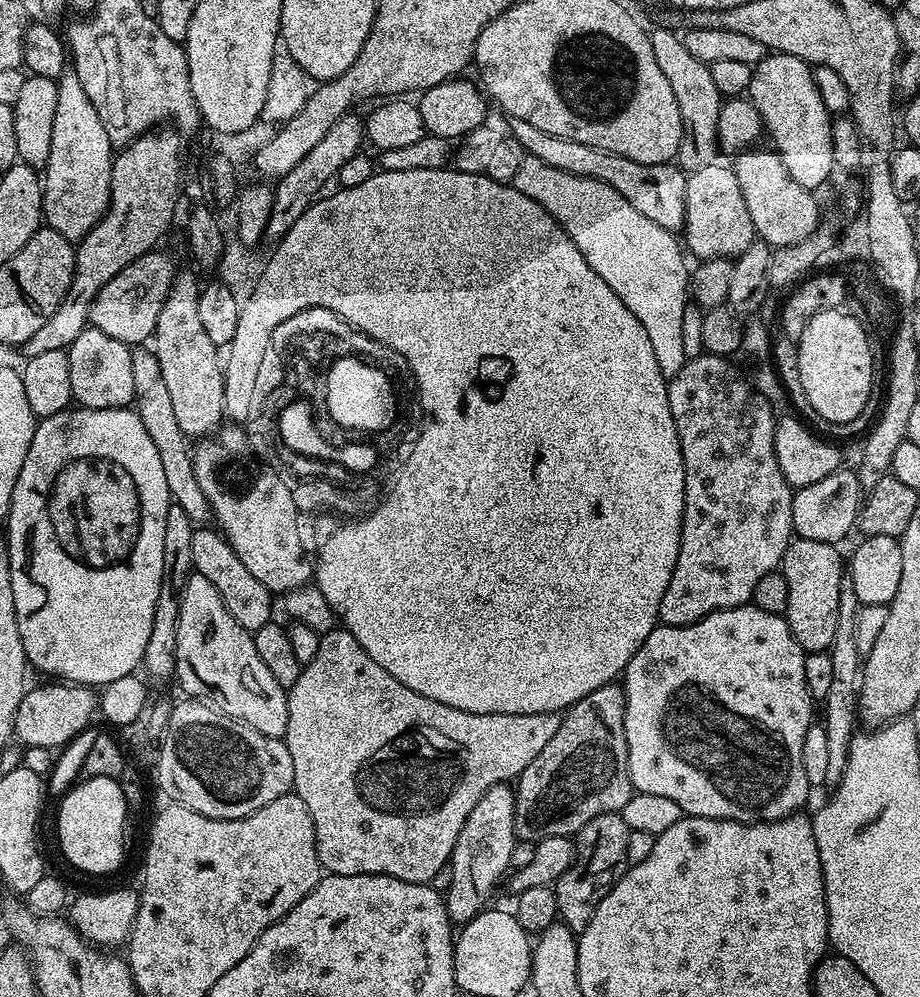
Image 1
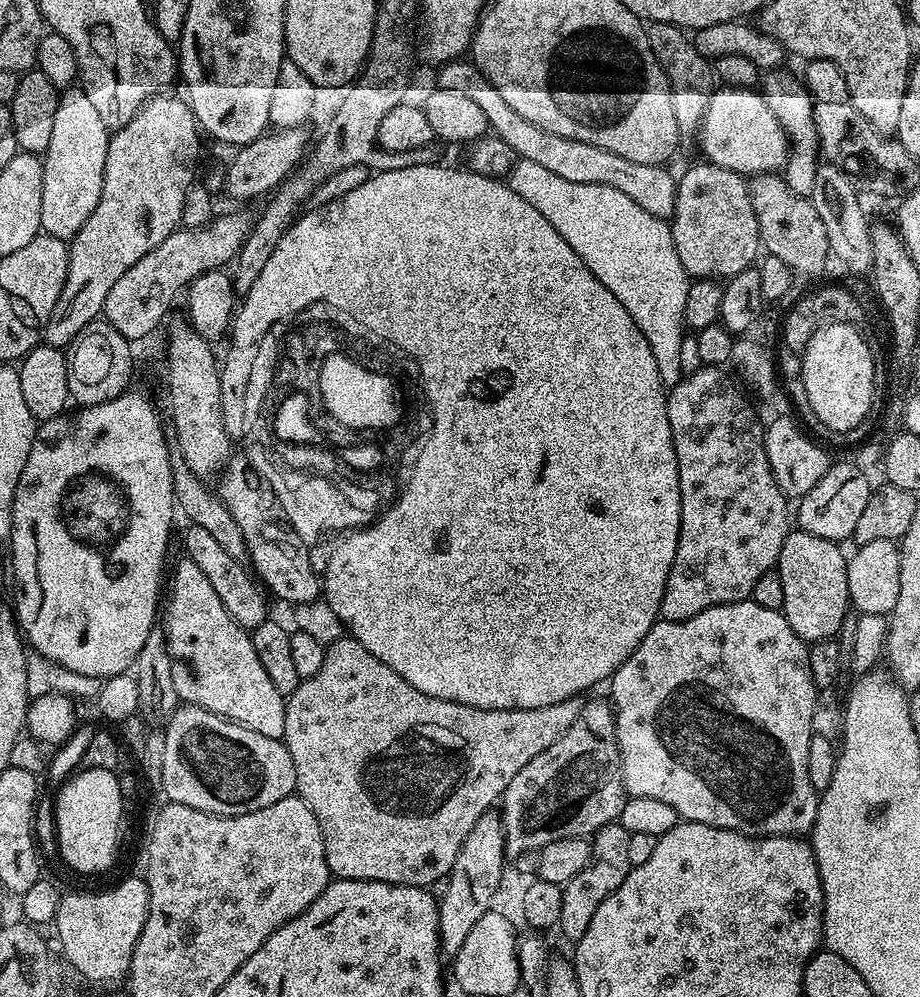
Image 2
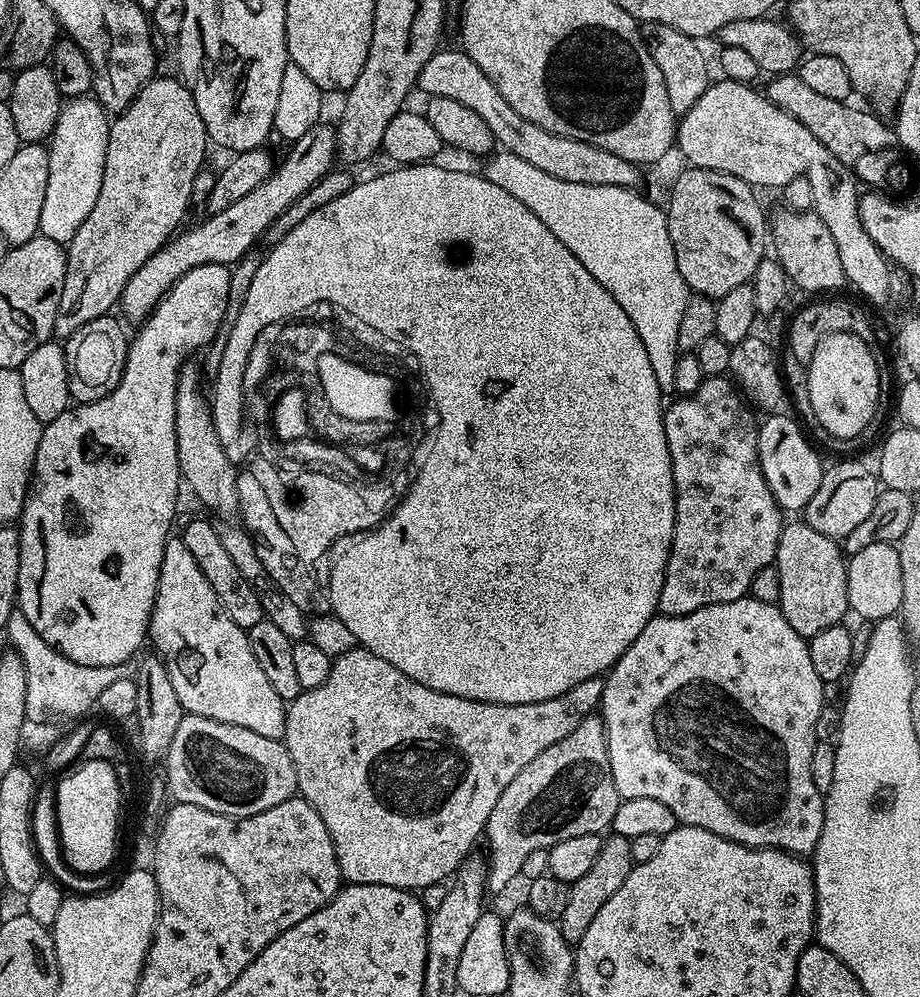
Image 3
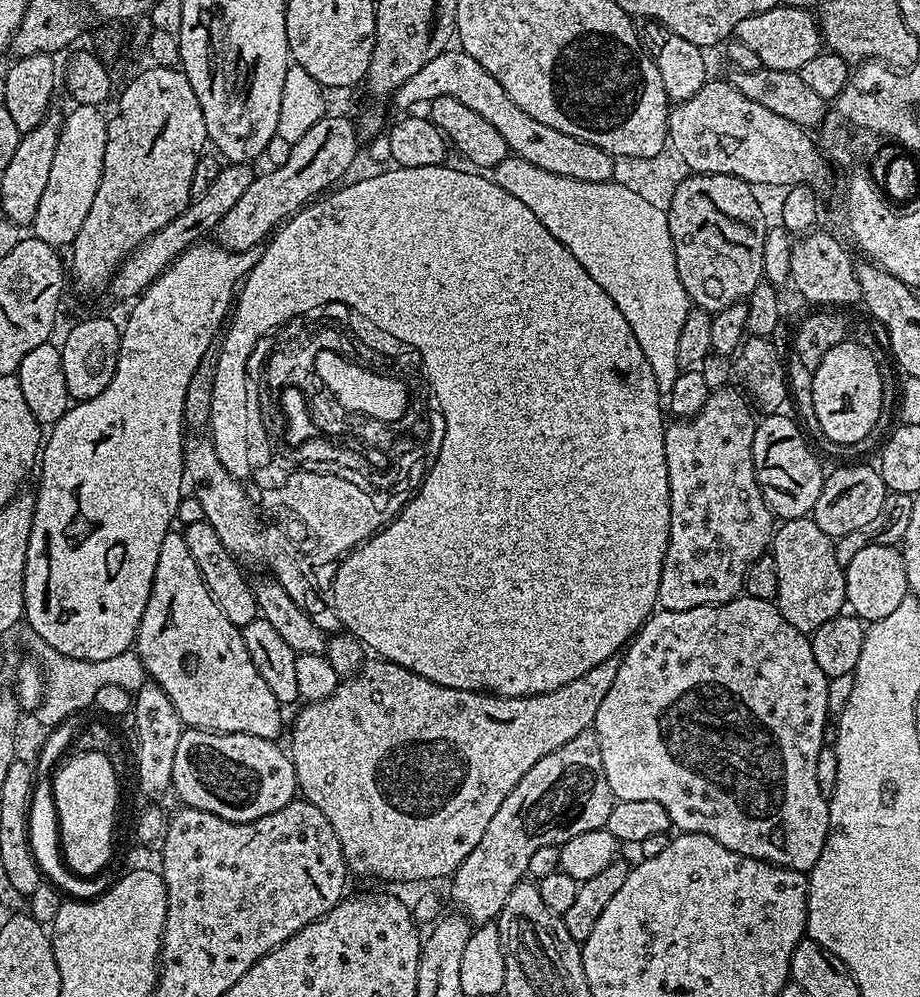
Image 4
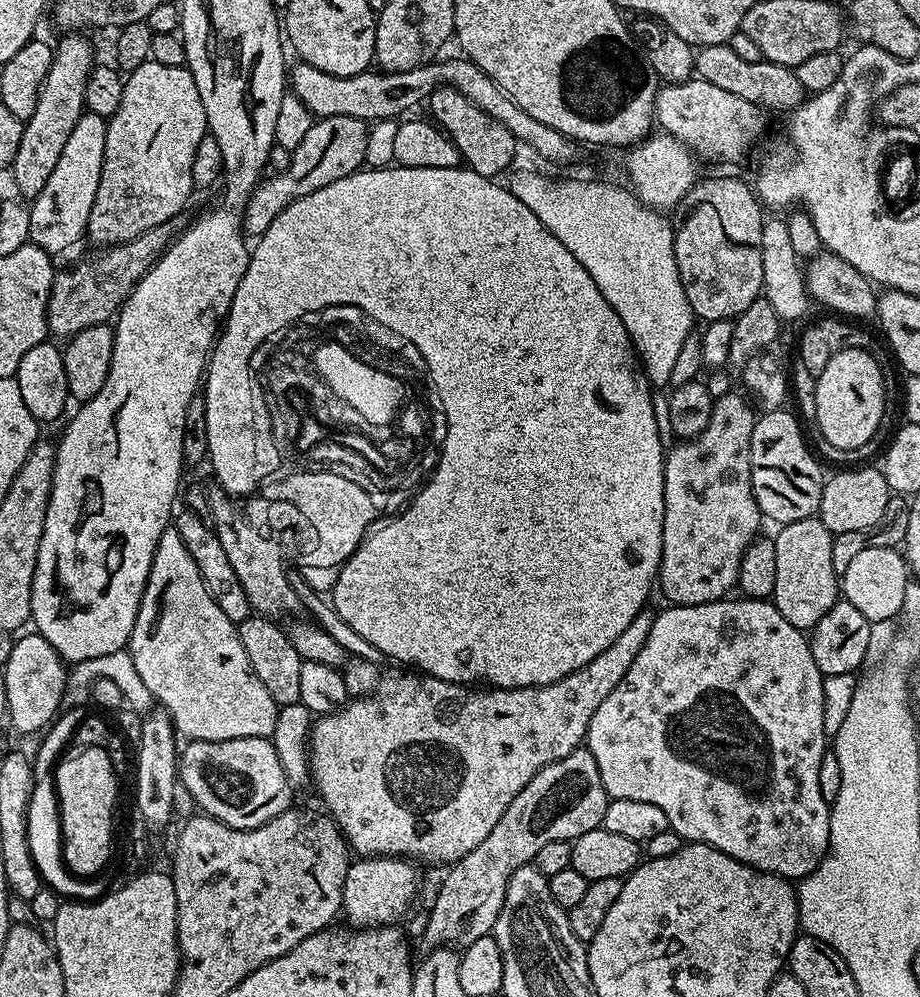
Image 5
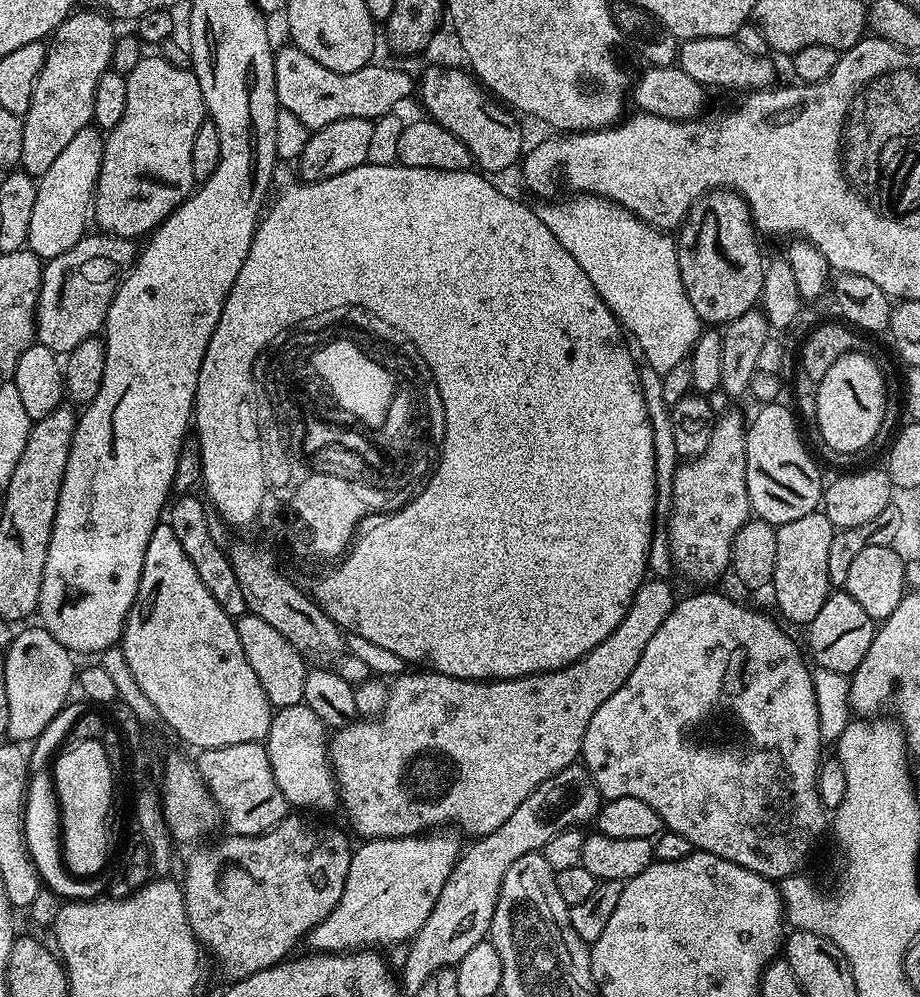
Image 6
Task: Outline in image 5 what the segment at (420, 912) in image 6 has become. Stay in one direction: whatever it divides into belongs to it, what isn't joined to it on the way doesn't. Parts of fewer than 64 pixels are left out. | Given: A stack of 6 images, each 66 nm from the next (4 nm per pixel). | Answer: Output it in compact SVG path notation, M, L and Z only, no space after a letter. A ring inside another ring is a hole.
M365 856L351 861L346 870L346 882L344 883L344 903L342 916L353 928L378 928L392 926L408 912L412 899L416 896L416 887L420 884L420 876L416 873L417 865L407 858L399 856Z

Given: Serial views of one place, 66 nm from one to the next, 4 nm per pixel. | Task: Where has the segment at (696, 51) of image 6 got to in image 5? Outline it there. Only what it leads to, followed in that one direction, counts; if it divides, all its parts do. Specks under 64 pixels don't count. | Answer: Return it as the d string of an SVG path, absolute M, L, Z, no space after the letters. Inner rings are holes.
M728 43L699 49L696 52L694 72L699 79L727 90L730 94L738 94L738 98L746 98L746 102L759 104L761 109L769 113L770 111L791 113L792 109L800 107L806 99L802 82L798 82L793 69L765 59L746 62L746 58L738 58L738 54L734 54L734 50Z

